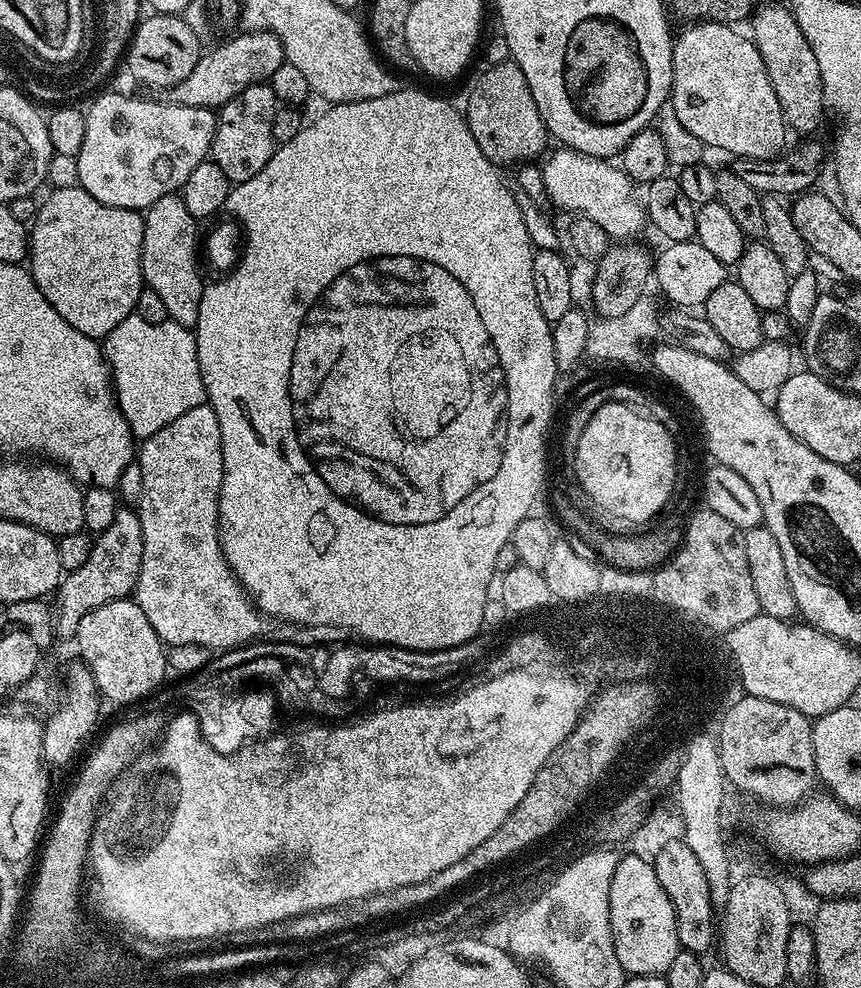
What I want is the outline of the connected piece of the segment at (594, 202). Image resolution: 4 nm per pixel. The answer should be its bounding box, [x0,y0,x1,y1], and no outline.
[542,146,649,242]

